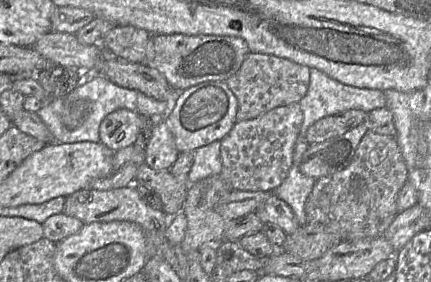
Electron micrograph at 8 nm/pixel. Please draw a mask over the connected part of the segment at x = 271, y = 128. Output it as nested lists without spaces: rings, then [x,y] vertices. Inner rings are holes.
[[[299,103],[274,108],[250,120],[236,122],[221,140],[220,176],[232,189],[273,192],[288,176],[293,151],[303,122]]]

